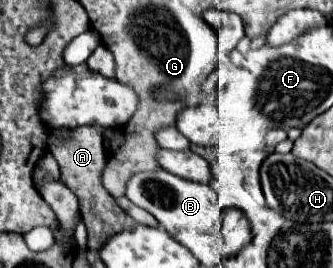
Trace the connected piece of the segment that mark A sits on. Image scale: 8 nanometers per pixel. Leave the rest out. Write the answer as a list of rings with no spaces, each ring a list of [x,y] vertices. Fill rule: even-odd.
[[[91,125],[91,127],[77,127],[71,131],[71,139],[67,143],[59,143],[55,135],[49,135],[49,151],[57,159],[61,167],[61,181],[77,195],[79,199],[79,211],[85,219],[87,227],[87,249],[99,251],[105,241],[109,241],[113,235],[133,229],[135,221],[119,209],[117,201],[103,189],[101,175],[103,175],[103,165],[107,163],[107,153],[103,145],[103,127]]]

